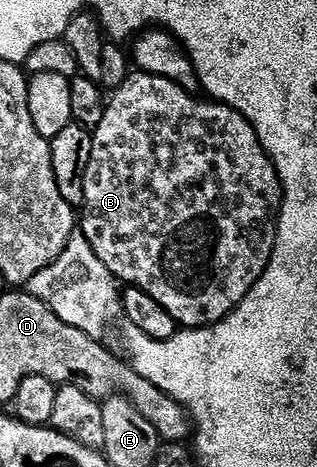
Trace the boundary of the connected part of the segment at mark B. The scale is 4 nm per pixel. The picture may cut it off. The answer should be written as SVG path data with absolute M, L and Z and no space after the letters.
M139 71L129 72L126 83L122 83L122 87L118 87L107 98L108 106L106 115L102 115L102 123L98 123L98 127L91 130L92 150L90 164L86 167L84 203L78 229L88 240L90 247L94 247L94 255L98 255L102 263L106 263L117 282L146 291L150 299L162 303L162 307L166 307L166 311L174 315L177 326L184 329L205 329L206 326L216 325L226 319L226 315L233 313L266 271L276 242L276 222L280 215L282 190L274 163L269 159L250 122L229 105L221 105L211 99L199 101L192 96L196 95L178 87L178 83L170 79Z

